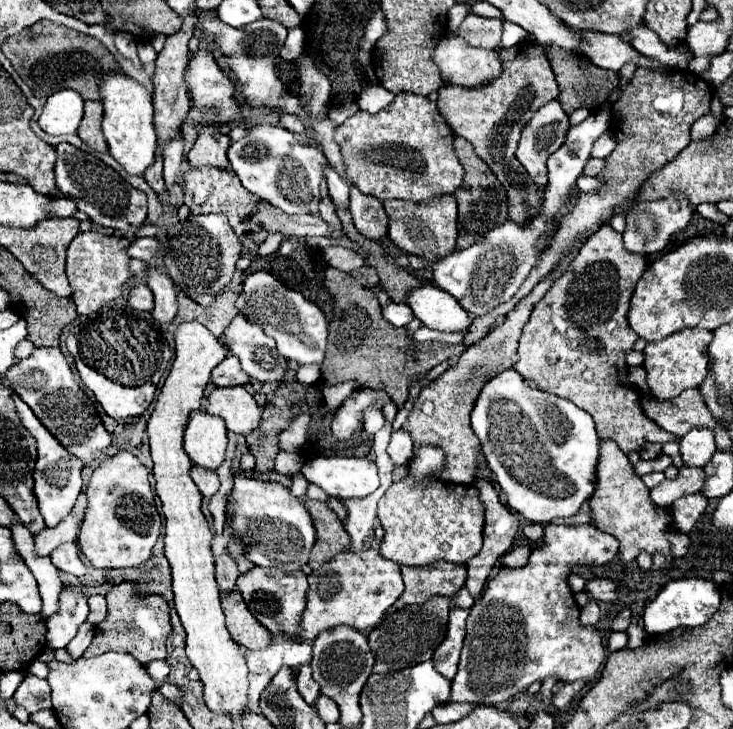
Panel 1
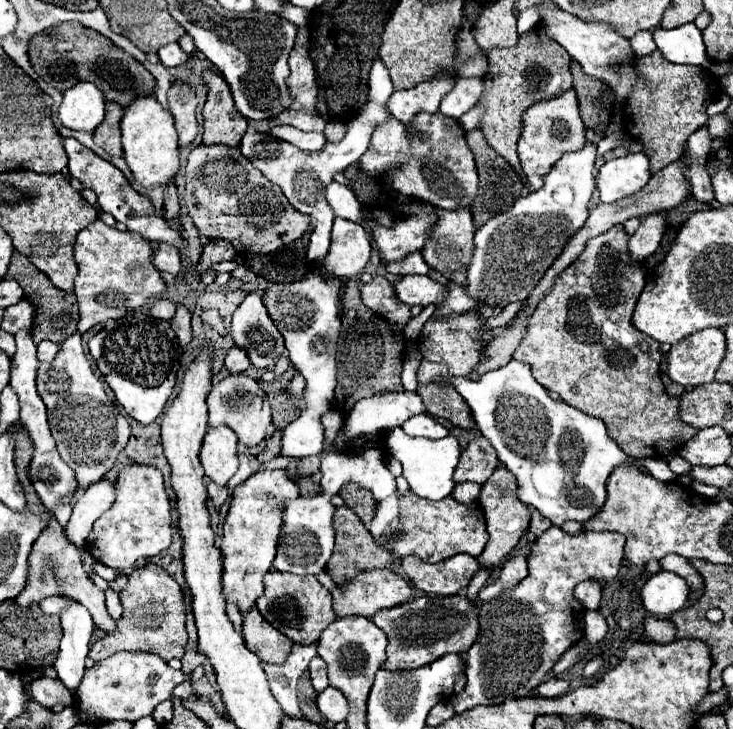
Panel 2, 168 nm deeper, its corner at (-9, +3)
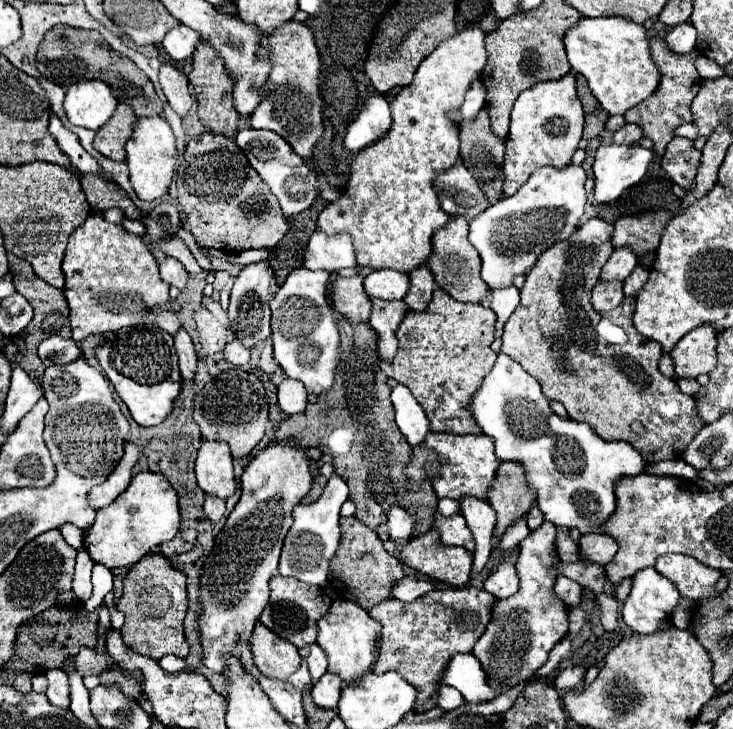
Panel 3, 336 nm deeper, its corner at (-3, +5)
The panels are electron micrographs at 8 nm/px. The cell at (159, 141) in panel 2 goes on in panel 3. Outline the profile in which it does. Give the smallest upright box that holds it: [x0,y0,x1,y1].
[125,116,177,202]

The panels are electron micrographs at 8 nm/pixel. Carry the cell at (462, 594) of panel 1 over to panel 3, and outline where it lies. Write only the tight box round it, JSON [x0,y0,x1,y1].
[485,562,519,598]

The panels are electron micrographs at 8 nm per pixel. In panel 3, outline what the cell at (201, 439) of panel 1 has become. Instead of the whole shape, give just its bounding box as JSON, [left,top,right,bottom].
[195,440,237,500]

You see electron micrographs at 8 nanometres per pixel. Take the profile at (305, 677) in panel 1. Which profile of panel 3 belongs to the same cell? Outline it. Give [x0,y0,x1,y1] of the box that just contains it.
[305,644,327,682]

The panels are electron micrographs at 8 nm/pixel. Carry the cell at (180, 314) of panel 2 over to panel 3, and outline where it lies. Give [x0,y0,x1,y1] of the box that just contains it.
[175,328,197,382]

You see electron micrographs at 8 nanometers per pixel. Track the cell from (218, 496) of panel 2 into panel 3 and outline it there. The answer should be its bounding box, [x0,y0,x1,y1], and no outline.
[203,496,225,524]

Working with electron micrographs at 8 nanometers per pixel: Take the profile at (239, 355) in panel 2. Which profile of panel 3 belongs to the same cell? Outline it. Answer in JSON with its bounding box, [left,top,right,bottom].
[223,338,249,366]

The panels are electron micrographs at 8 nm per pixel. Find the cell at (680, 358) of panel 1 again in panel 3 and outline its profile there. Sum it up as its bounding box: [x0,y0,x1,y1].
[671,326,717,378]

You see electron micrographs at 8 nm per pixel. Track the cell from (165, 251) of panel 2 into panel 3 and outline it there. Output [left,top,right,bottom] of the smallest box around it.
[159,256,189,290]

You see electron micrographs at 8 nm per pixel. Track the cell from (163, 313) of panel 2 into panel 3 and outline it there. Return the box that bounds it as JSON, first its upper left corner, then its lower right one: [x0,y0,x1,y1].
[157,310,181,336]

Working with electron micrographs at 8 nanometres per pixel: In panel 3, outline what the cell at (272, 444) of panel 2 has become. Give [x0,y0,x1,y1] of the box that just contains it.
[275,318,437,530]

